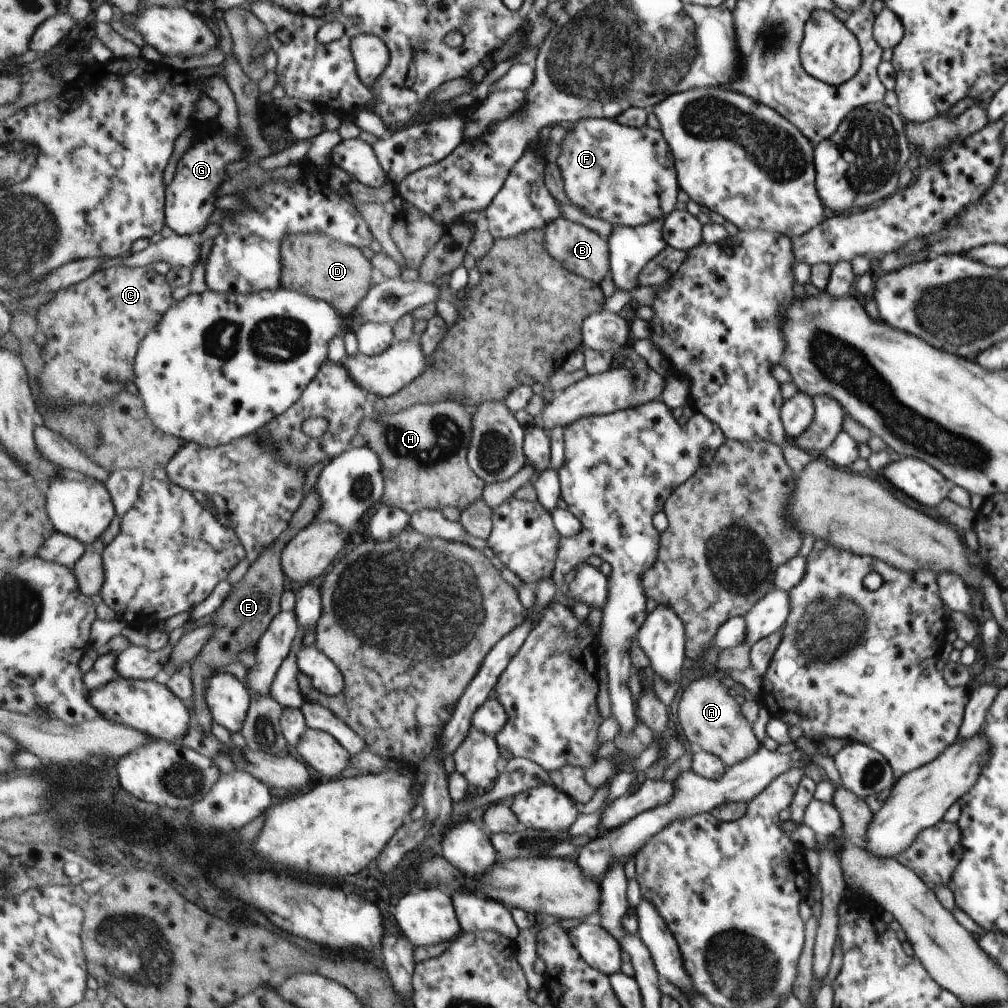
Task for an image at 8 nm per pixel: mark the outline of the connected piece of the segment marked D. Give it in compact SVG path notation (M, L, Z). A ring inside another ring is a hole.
M297 233L287 235L282 242L283 286L317 297L332 304L343 316L356 311L358 304L371 289L373 265L363 252L353 245L323 233Z

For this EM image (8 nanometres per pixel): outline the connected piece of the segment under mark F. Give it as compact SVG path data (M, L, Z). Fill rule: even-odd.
M582 118L573 124L564 138L557 164L570 202L588 215L607 221L613 226L613 232L618 227L635 228L657 219L665 219L675 208L678 180L675 180L669 145L659 129L647 125L641 128L630 127L613 119Z

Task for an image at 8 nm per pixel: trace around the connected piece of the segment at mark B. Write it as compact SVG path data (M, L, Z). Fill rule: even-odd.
M563 216L549 223L545 228L545 232L546 249L573 272L595 281L598 285L605 280L605 276L611 275L609 242L603 240L605 236Z

